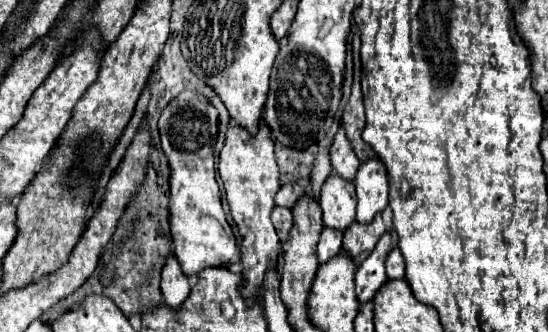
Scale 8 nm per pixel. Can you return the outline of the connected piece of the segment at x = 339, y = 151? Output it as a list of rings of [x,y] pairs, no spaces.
[[[340,126],[338,134],[334,138],[334,144],[330,148],[330,156],[332,156],[332,168],[334,168],[334,172],[340,174],[340,176],[344,176],[346,180],[354,180],[356,170],[360,166],[360,160],[358,160],[356,152],[350,146],[350,140],[346,136],[344,126]]]

